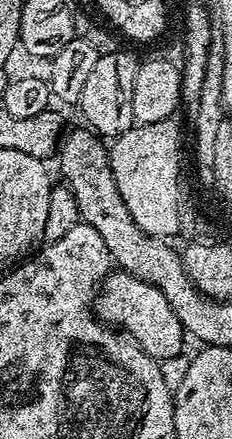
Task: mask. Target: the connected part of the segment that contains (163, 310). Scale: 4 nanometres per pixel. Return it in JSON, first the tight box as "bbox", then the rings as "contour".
{"bbox":[93,272,185,360],"contour":[[[112,272],[101,284],[93,303],[93,313],[100,322],[118,328],[134,338],[136,344],[156,360],[175,358],[183,350],[185,331],[177,320],[169,300],[151,282],[126,272]]]}

